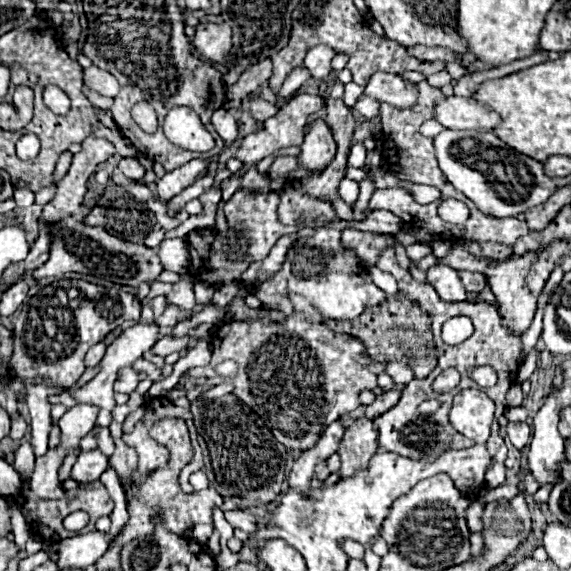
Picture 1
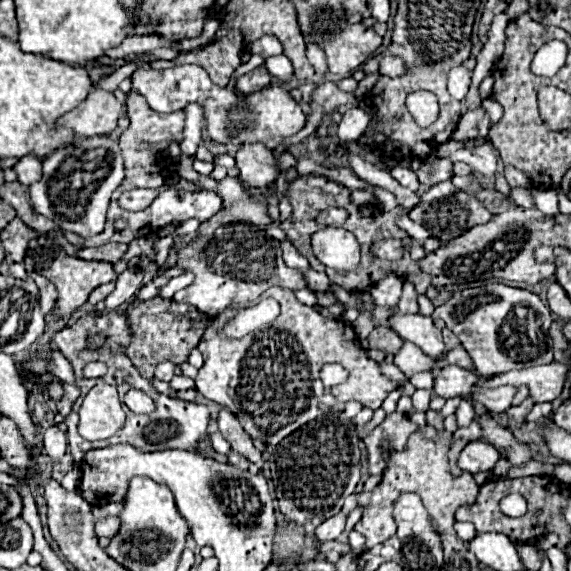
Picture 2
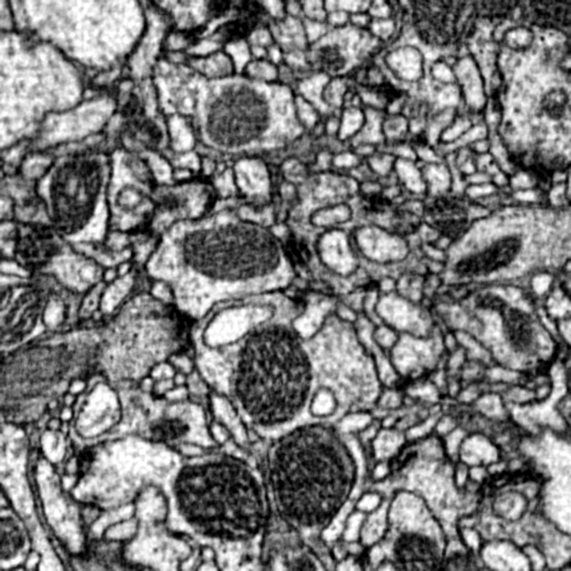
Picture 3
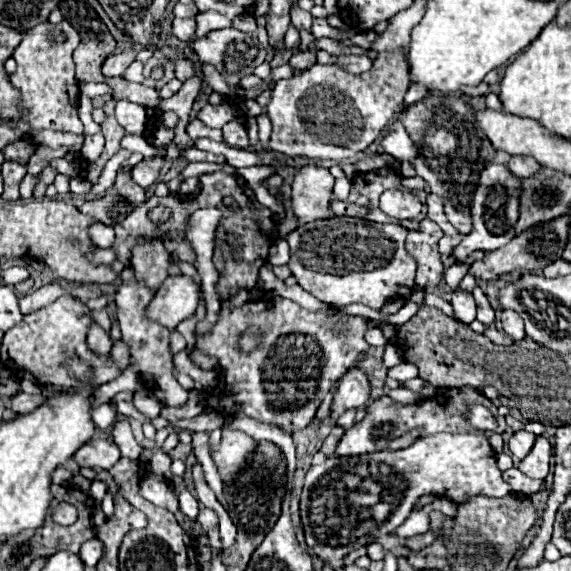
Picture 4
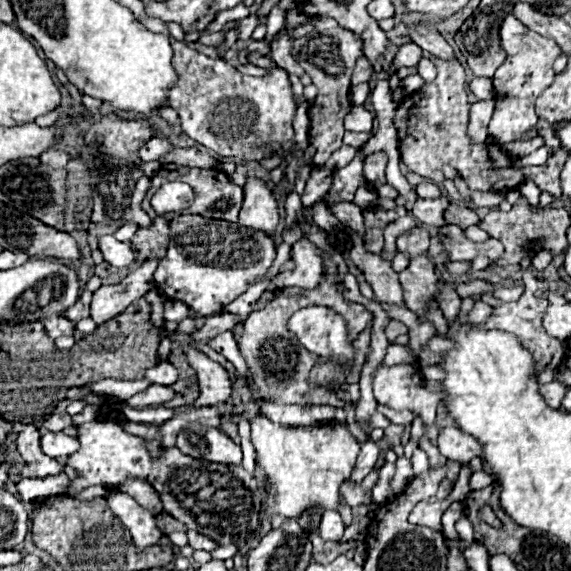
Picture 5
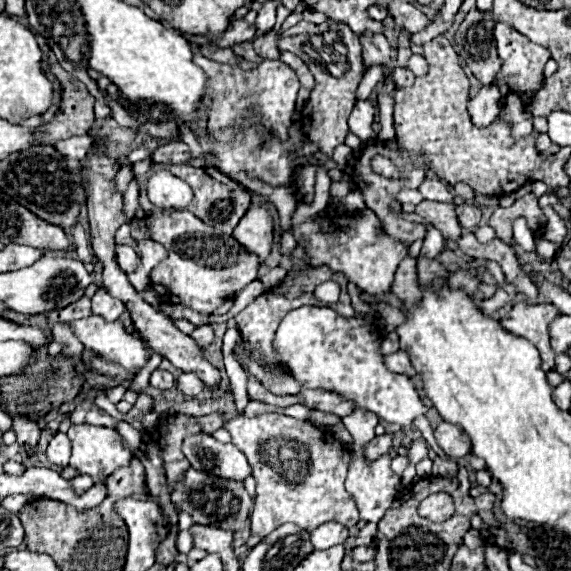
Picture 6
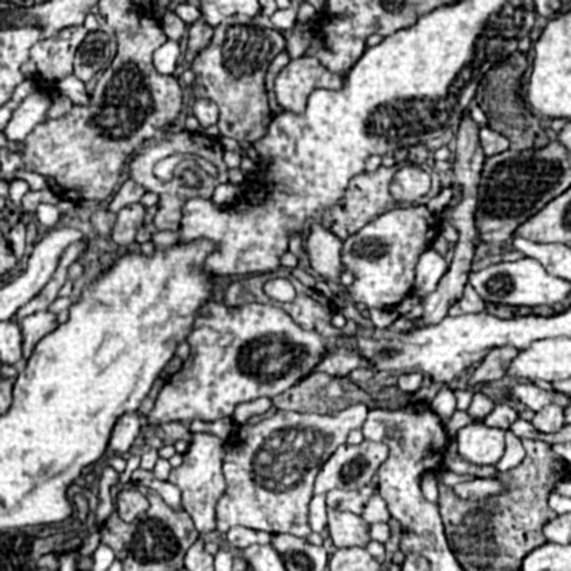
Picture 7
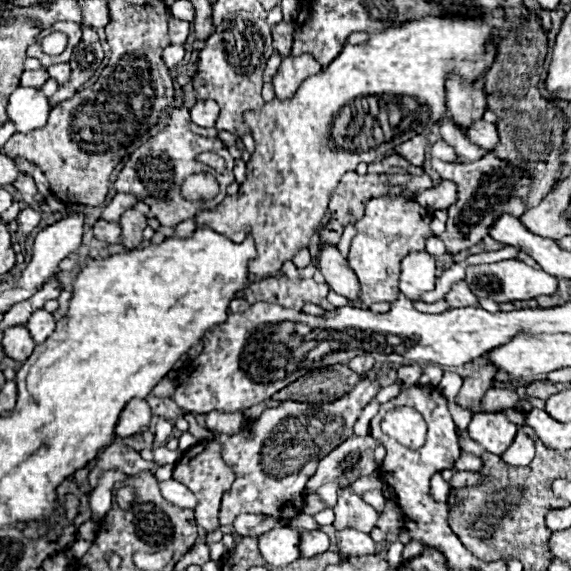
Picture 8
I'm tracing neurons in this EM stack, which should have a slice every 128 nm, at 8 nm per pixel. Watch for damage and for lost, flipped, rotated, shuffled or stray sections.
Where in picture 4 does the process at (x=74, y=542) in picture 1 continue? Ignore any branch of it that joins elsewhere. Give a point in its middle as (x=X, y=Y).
(x=61, y=570)

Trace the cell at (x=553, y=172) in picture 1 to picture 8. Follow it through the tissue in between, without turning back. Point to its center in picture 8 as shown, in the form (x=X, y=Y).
(x=482, y=133)

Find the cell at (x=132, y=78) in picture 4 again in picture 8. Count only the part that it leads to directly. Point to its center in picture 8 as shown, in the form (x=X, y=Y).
(x=173, y=54)

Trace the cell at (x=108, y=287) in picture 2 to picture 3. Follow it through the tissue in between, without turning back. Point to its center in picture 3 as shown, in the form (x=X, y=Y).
(x=90, y=302)

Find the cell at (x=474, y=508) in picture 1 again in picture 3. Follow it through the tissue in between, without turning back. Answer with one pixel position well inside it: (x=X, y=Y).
(x=124, y=531)

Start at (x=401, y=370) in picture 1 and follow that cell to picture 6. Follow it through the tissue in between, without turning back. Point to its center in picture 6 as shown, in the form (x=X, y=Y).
(x=162, y=380)

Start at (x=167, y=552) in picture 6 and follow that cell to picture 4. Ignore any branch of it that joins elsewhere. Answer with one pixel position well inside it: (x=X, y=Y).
(x=489, y=529)

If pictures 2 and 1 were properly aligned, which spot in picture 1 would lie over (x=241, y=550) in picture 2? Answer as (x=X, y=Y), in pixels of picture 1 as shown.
(x=322, y=551)

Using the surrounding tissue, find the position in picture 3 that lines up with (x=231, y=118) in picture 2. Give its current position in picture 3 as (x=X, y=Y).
(x=231, y=118)

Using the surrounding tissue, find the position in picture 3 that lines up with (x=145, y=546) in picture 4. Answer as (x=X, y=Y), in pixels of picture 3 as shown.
(x=421, y=541)

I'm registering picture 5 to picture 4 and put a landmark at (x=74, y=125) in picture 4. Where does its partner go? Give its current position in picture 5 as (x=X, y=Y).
(x=493, y=127)

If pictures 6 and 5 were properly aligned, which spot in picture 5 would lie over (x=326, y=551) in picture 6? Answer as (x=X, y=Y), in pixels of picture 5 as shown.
(x=322, y=551)

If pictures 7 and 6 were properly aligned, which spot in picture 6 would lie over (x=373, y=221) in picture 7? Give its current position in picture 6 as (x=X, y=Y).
(x=197, y=221)

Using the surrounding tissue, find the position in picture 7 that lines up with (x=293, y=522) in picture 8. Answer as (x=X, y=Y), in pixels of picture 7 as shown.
(x=290, y=535)

